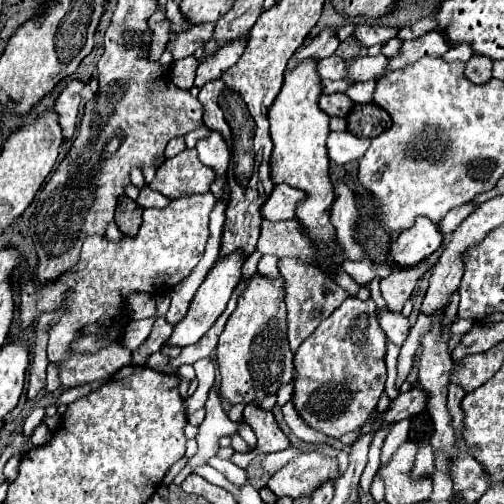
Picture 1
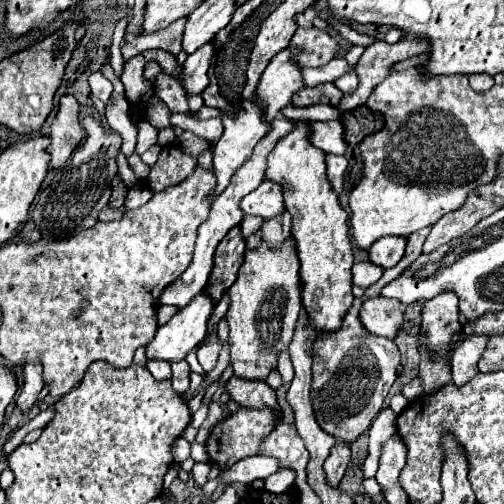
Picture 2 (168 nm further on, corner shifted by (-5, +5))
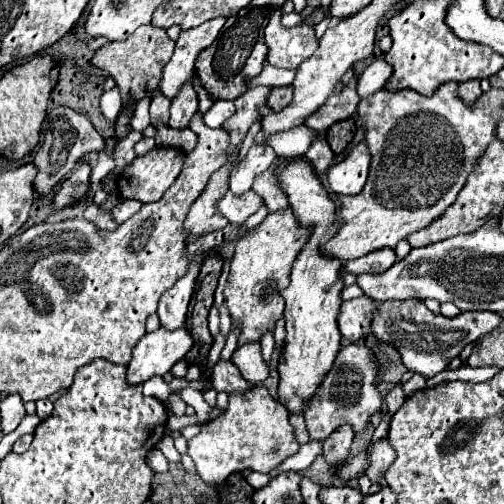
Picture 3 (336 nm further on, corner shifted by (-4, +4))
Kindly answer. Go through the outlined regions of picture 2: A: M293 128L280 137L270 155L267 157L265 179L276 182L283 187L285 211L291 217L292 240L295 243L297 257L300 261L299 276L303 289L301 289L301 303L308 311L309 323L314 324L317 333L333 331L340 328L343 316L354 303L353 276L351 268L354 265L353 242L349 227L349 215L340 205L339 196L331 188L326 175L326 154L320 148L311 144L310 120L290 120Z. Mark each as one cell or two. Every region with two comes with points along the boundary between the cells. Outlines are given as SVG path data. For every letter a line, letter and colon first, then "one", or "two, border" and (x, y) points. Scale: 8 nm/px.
A: one

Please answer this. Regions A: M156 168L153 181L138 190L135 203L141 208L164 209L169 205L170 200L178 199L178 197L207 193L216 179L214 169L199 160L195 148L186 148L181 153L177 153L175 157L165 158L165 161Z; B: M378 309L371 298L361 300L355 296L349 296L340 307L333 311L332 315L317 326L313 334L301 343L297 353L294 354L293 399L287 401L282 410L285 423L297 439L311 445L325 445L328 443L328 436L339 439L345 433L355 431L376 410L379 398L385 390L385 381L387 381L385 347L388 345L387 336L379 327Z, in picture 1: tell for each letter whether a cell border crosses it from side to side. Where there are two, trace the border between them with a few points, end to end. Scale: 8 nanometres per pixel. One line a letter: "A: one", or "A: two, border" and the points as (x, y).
A: two, border (146, 185), (158, 191), (170, 199)
B: two, border (292, 401), (296, 412), (313, 428), (327, 436)

